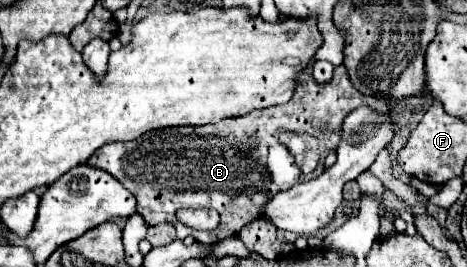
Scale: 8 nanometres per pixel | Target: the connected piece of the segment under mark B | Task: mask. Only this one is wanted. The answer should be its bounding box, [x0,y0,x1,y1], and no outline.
[85,65,377,245]

